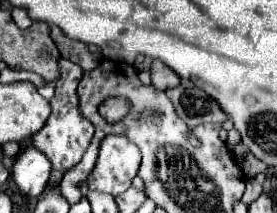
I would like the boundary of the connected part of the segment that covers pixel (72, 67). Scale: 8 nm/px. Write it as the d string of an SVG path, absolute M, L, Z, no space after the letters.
M59 58L59 74L61 76L55 82L55 96L51 100L51 116L49 116L47 124L37 134L31 136L31 144L39 152L43 152L49 158L51 166L53 166L51 168L51 178L47 182L43 194L49 192L55 186L55 182L59 182L65 176L67 170L71 170L75 164L81 162L81 158L83 158L83 154L85 154L85 150L87 150L87 146L91 142L91 136L93 136L91 122L87 122L79 112L79 102L77 102L77 92L75 92L77 84L79 84L79 80L83 76L81 66L73 64L67 58Z

